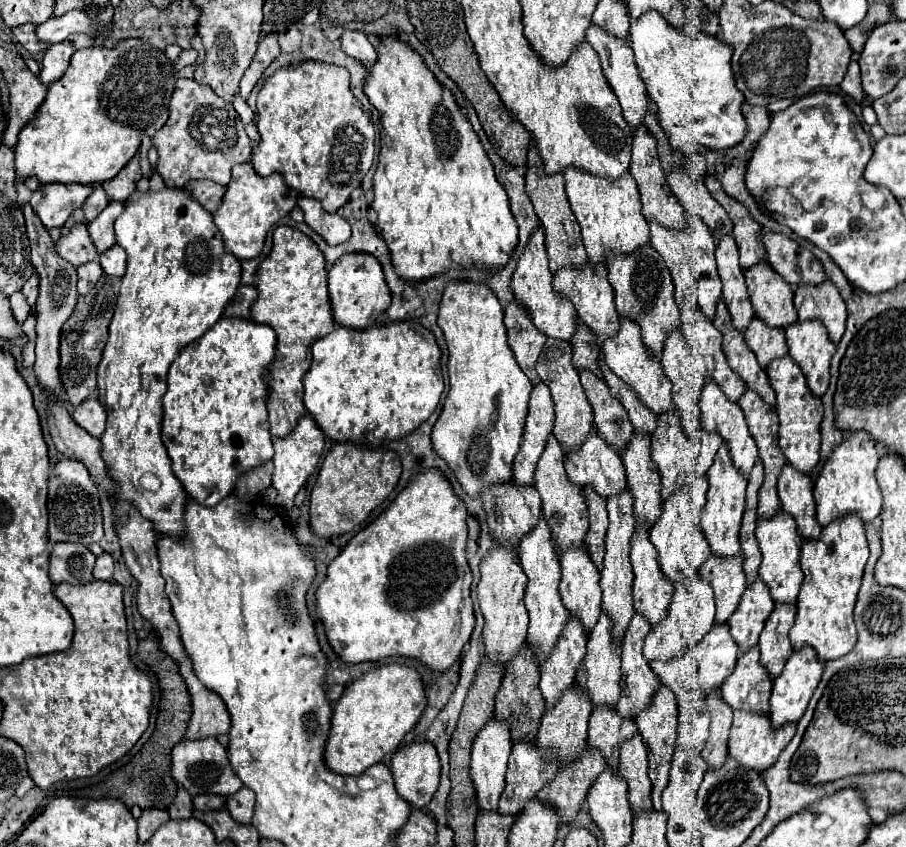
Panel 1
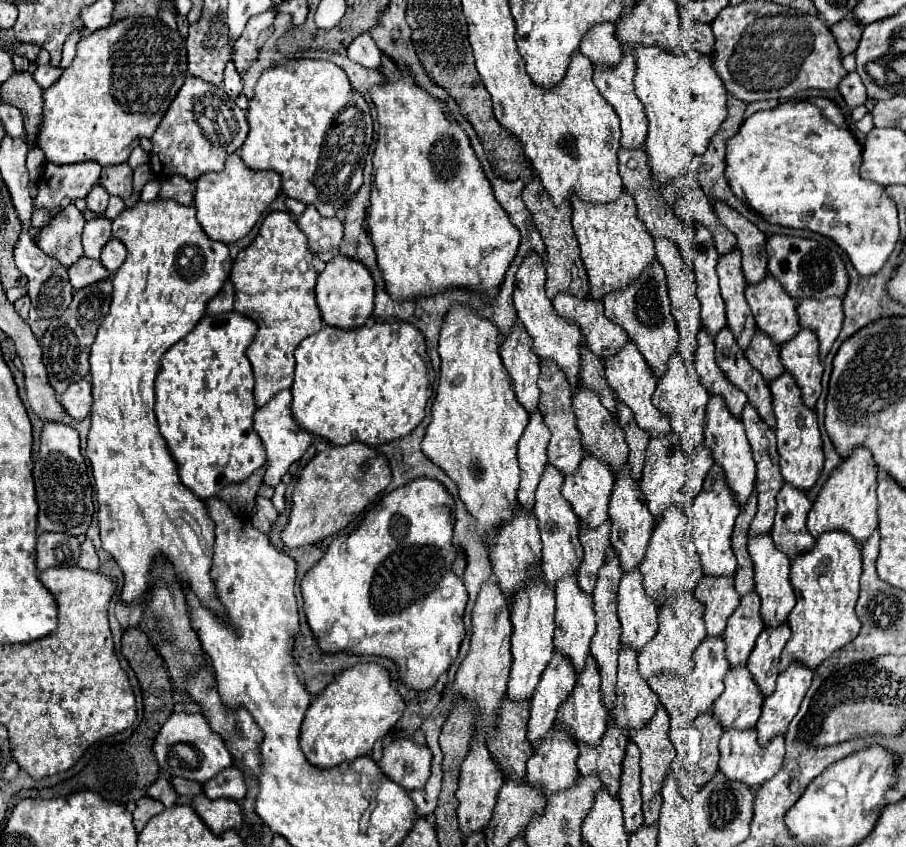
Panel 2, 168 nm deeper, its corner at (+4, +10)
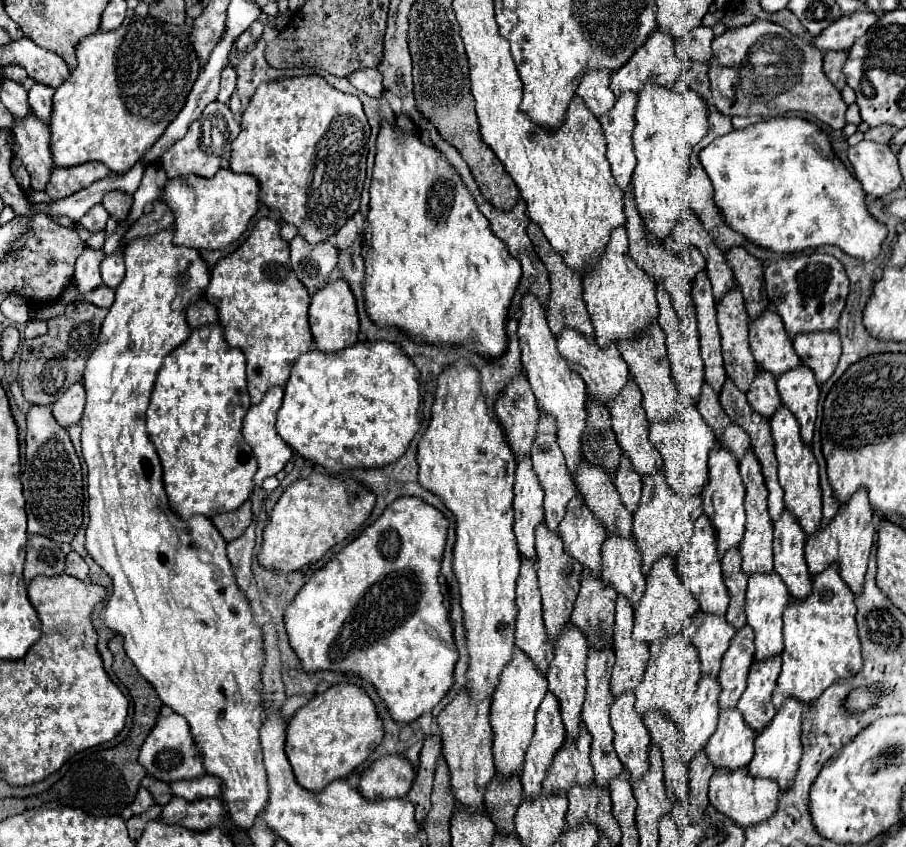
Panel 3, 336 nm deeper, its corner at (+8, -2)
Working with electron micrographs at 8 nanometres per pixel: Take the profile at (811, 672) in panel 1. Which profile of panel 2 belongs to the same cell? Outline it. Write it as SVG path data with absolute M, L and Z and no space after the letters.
M790 663L778 675L776 691L764 699L762 715L756 723L758 743L768 743L774 735L786 733L788 723L798 713L798 707L810 687L814 671L802 663Z

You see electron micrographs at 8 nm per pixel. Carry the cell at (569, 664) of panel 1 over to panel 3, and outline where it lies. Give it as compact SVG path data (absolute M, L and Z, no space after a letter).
M548 693L536 711L536 731L526 751L526 763L520 775L526 797L540 795L546 767L550 765L550 759L554 759L554 751L562 747L564 737L566 737L566 731L562 725L558 699L556 695Z

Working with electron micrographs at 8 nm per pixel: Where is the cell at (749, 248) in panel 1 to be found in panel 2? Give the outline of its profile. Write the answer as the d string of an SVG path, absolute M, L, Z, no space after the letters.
M714 203L714 211L718 213L718 219L736 235L738 249L742 251L742 271L748 283L758 283L766 275L766 235L750 223L744 215L738 215L732 207L726 207L726 203Z

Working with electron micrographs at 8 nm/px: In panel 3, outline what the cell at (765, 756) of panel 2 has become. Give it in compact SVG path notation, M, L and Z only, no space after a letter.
M716 769L710 779L710 803L716 807L718 813L726 815L734 825L738 825L742 829L770 819L770 815L774 815L774 811L776 811L778 795L780 795L778 783L774 783L770 779L748 777L746 769L738 769L734 773Z

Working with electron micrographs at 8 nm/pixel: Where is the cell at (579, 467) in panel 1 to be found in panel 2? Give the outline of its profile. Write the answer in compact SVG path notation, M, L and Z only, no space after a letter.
M596 455L582 457L578 471L564 477L562 495L572 505L580 521L598 527L608 519L608 503L612 497L614 475Z

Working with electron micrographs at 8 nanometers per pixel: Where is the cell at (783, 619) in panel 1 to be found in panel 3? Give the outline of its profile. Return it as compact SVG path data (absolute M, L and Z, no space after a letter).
M780 657L754 661L748 675L748 687L736 705L736 709L744 715L744 723L756 733L762 733L762 729L766 729L766 725L776 715L772 691L780 675L780 665Z

